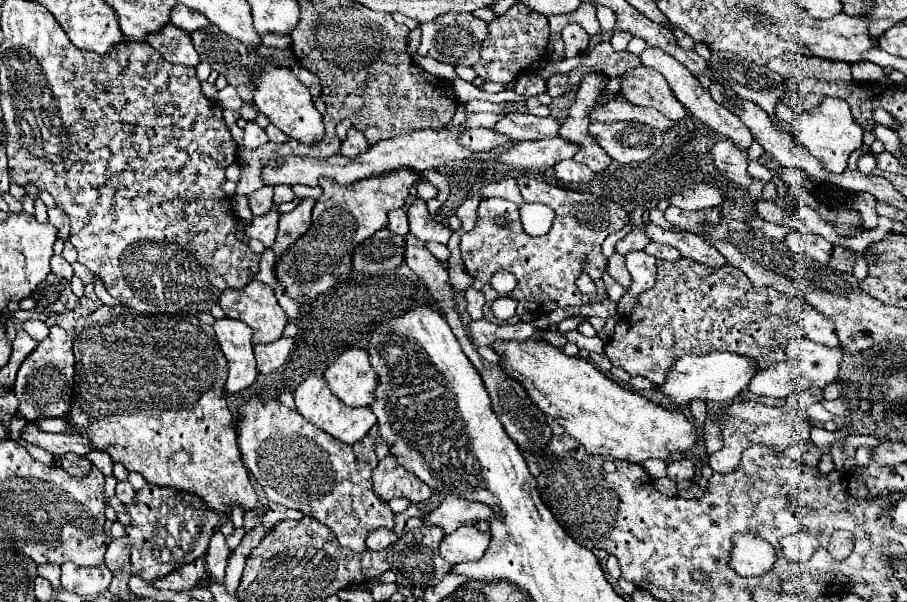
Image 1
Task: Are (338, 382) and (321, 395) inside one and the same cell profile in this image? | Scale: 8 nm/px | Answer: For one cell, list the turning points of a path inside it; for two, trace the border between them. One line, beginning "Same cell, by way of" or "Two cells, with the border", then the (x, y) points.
Two cells, with the border (322, 376), (329, 385), (331, 392), (347, 406), (351, 406), (351, 408), (369, 407)

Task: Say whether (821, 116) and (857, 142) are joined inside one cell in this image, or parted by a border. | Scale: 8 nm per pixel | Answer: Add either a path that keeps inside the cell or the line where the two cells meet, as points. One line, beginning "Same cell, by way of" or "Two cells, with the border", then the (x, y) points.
Same cell, by way of (824, 134)

